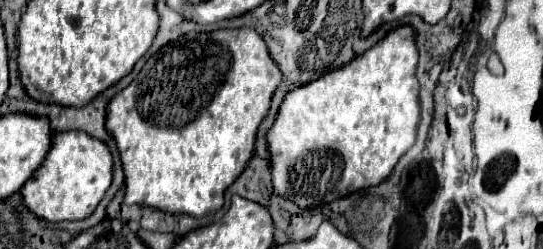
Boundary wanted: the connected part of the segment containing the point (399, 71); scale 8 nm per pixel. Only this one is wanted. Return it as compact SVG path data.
M399 26L381 38L371 50L341 66L341 70L333 70L297 90L291 90L285 96L273 126L265 134L273 192L291 200L299 208L317 208L357 190L381 184L415 142L419 124L417 58L413 28Z

